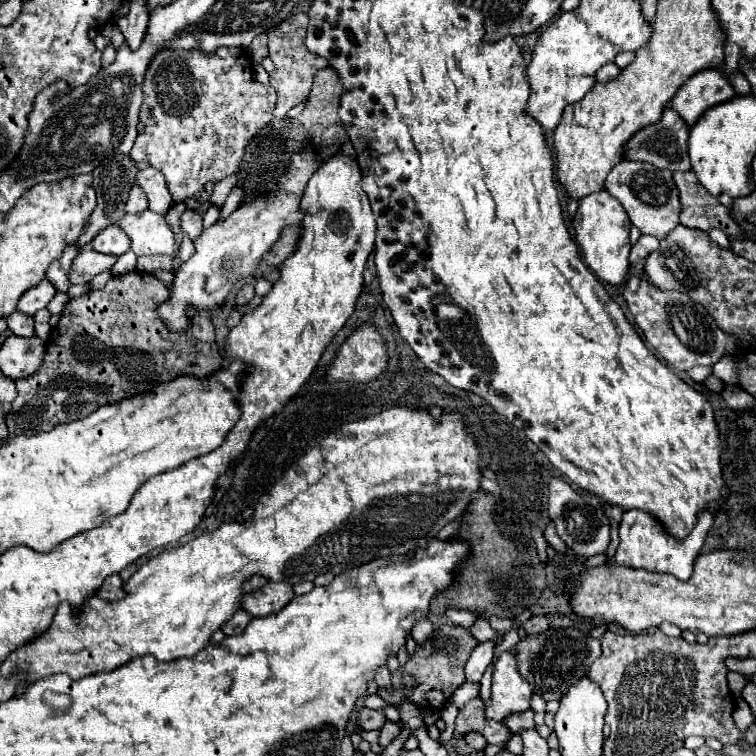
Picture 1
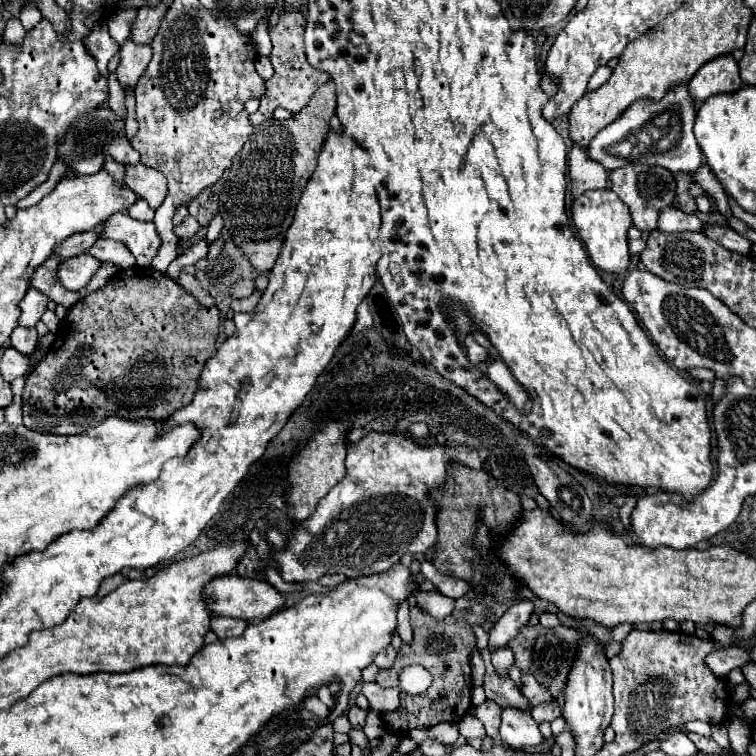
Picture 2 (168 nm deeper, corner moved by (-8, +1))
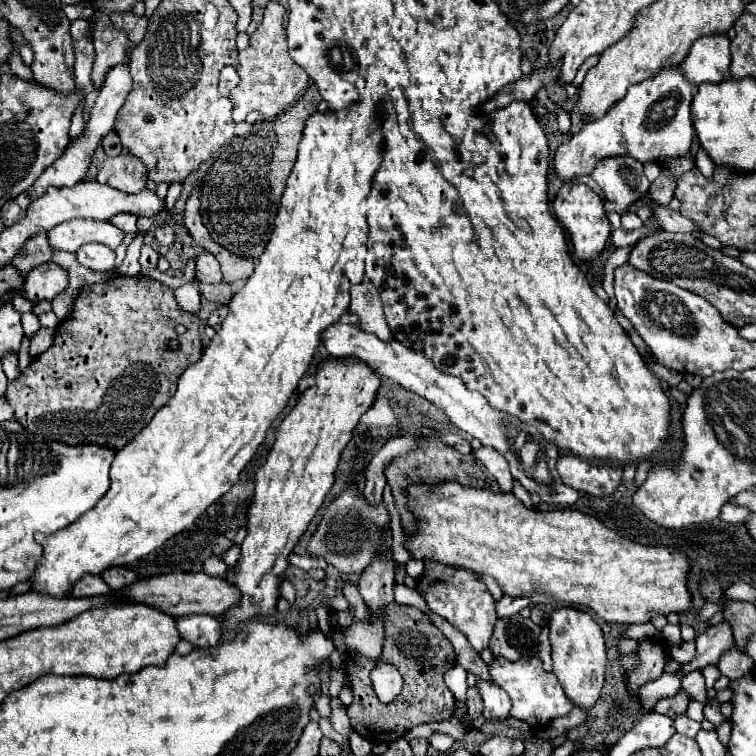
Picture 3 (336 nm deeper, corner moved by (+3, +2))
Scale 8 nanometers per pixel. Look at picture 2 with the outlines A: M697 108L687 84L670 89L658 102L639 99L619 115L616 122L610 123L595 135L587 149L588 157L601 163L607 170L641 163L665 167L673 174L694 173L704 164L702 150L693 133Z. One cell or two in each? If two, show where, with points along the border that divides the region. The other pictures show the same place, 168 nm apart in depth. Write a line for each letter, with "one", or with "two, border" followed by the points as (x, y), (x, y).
A: one

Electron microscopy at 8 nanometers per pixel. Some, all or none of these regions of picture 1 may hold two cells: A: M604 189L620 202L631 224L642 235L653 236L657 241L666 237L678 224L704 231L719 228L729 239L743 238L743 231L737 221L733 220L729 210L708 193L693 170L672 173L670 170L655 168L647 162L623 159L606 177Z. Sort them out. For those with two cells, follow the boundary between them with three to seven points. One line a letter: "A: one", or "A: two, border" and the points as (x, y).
A: two, border (673, 173), (671, 177), (678, 192), (680, 206), (679, 223)

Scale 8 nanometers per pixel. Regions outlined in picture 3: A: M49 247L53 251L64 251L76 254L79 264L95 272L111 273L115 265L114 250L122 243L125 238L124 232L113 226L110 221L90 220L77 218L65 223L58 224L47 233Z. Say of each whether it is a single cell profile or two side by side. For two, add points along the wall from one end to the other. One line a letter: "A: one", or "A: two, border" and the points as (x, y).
A: two, border (113, 251), (104, 243), (90, 242), (85, 243), (76, 253)

